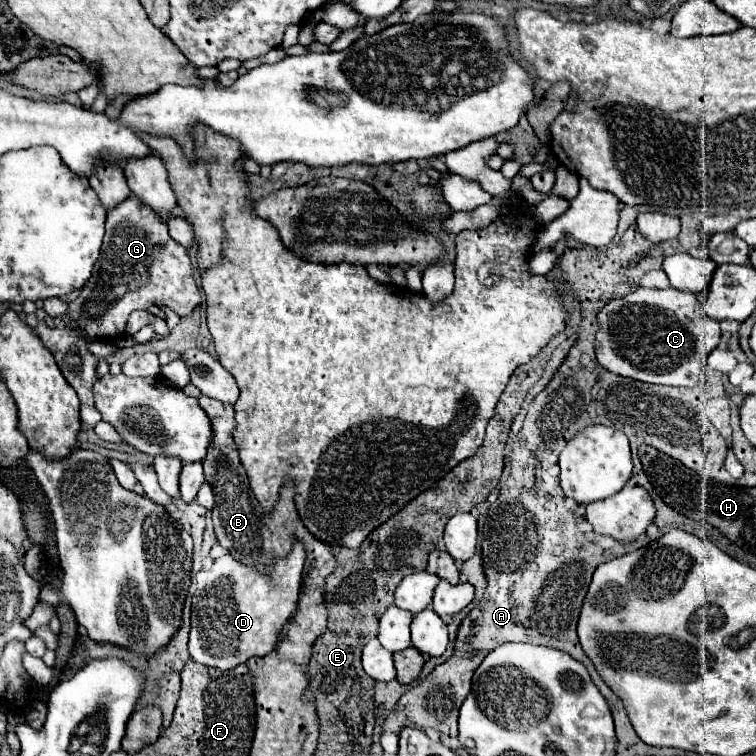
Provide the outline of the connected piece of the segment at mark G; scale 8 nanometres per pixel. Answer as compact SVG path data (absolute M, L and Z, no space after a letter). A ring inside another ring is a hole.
M137 197L125 199L117 207L109 209L103 249L93 267L93 275L81 289L79 297L69 303L71 327L63 319L55 319L53 329L45 323L37 325L39 339L57 359L57 365L67 383L79 393L81 423L85 427L93 427L101 421L101 413L95 409L93 401L97 359L89 353L87 345L95 339L113 339L117 335L125 335L127 317L135 309L147 311L153 305L169 307L177 315L185 317L199 305L199 301L201 295L193 279L187 249L169 237L161 215L149 209L143 201L137 201Z

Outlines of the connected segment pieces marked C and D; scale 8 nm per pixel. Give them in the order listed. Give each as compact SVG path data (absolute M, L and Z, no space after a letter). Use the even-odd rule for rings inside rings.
M645 289L609 301L599 313L595 353L601 367L643 383L695 387L703 379L703 363L719 345L719 321L711 319L697 295L667 289Z
M295 541L293 551L285 559L267 567L265 573L241 565L229 553L217 559L211 571L199 571L197 591L191 599L191 659L207 667L229 671L251 657L265 657L273 649L281 627L297 609L303 563L305 549Z

